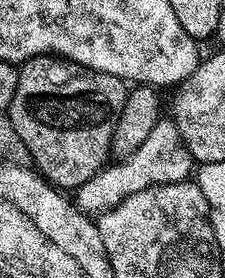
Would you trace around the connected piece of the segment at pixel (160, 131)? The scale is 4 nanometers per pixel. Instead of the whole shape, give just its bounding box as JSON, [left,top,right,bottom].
[86,116,194,210]

